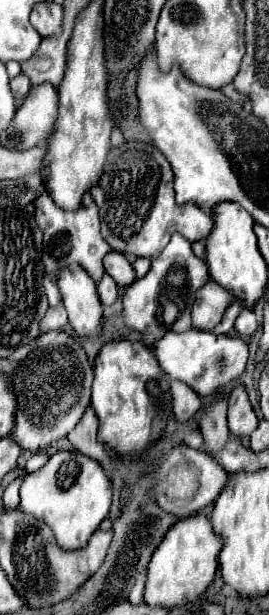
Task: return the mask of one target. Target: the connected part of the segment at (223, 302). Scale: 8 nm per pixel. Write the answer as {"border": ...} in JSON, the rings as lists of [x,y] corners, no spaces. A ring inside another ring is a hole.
{"border":[[[208,281],[196,295],[194,311],[192,311],[192,327],[202,331],[212,331],[222,321],[224,311],[236,301],[236,297],[218,287],[214,281]]]}

